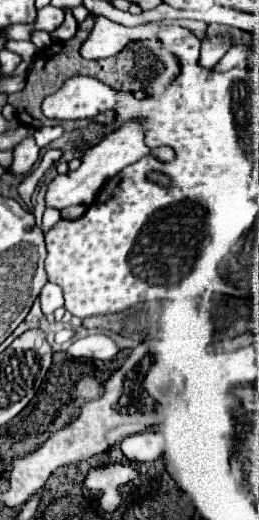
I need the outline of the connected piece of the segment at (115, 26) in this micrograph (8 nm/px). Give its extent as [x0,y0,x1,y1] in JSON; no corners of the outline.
[82,16,152,60]

